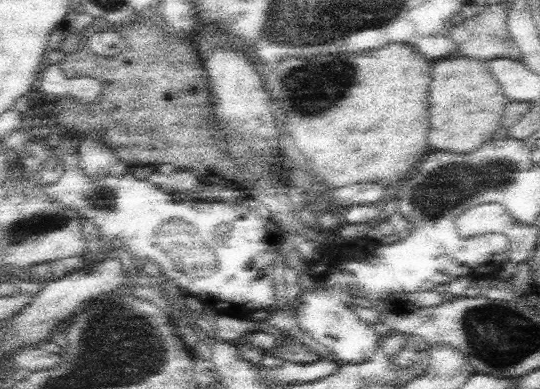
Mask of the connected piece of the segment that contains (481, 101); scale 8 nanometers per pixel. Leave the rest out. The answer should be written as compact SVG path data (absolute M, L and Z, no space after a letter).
M454 55L435 61L433 81L431 81L431 133L429 133L429 149L443 149L453 153L473 153L493 139L499 130L504 117L503 111L510 103L501 91L501 85L491 72L488 62L475 58Z

